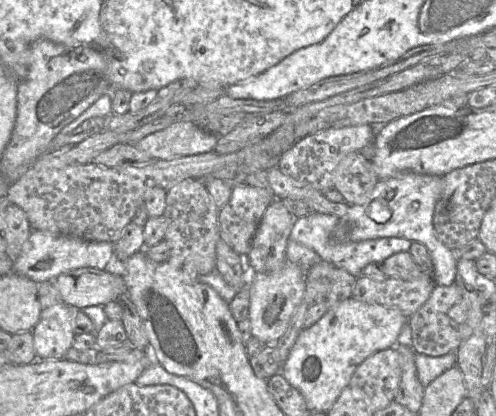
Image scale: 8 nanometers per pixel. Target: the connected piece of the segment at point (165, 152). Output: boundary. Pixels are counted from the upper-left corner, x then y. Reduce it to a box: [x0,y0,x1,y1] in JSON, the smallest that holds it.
[135,121,218,160]

